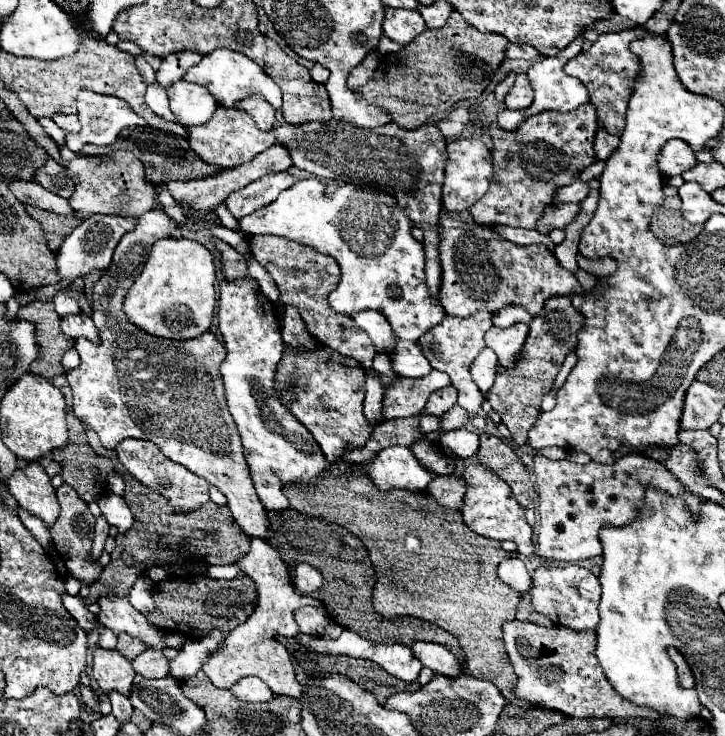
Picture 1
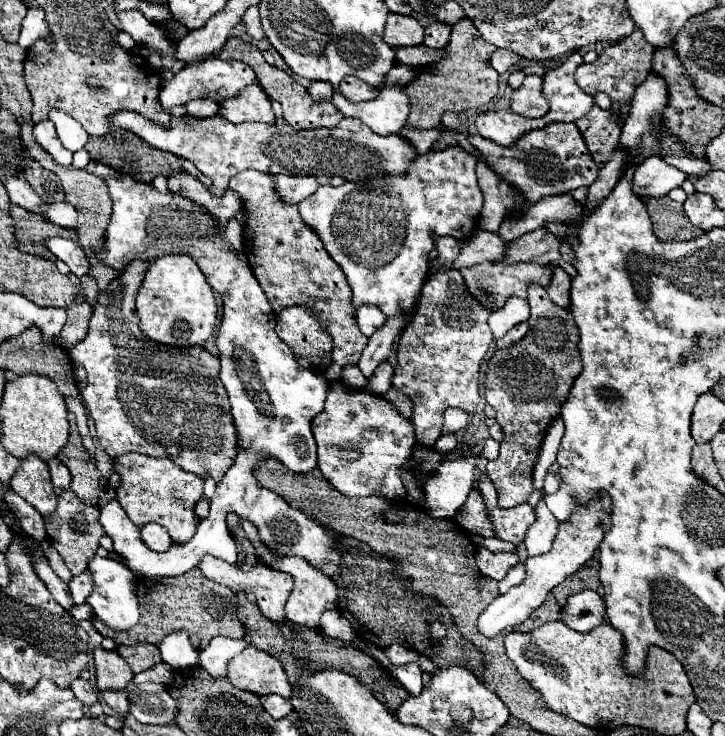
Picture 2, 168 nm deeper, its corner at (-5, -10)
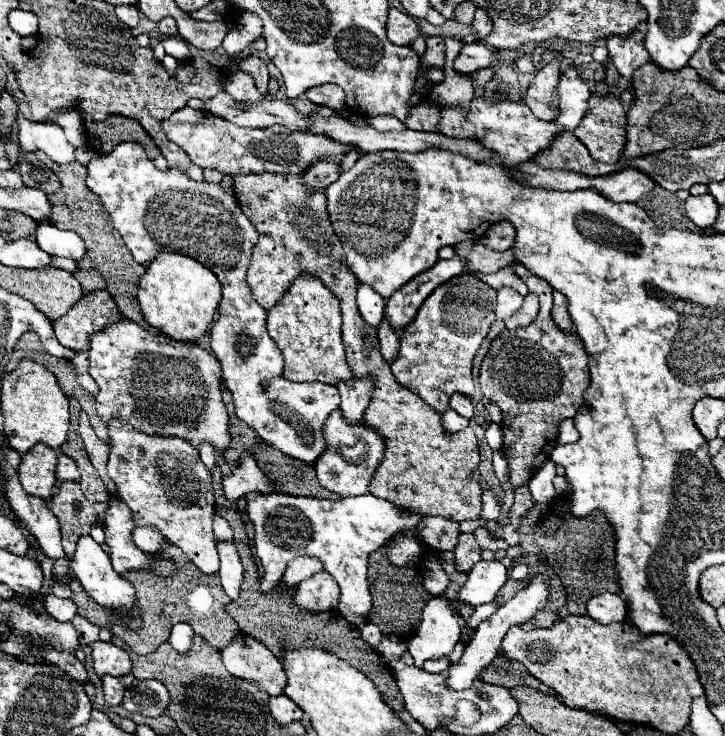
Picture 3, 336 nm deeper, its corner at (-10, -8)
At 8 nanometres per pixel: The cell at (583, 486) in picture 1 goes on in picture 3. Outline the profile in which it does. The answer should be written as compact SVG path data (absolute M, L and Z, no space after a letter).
M536 575L532 579L532 583L520 591L518 595L514 595L514 599L510 599L508 603L504 603L488 621L480 623L480 627L476 629L474 637L470 639L470 643L466 645L462 657L456 661L456 663L450 663L450 669L448 669L448 679L446 679L446 685L448 689L454 689L454 691L462 691L462 689L468 689L472 687L472 683L480 677L480 673L492 663L492 659L498 655L498 649L500 649L500 643L504 639L504 635L508 633L508 629L512 625L522 625L526 623L538 609L542 609L546 605L546 599L550 595L550 589L548 589L548 583L546 583L546 577L544 575Z

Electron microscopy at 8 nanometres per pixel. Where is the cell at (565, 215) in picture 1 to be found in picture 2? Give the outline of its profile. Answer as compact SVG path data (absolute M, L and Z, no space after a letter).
M547 227L529 231L509 243L505 263L527 261L527 263L539 263L539 265L557 265L561 259L559 255L561 243L563 241L557 235L551 235Z

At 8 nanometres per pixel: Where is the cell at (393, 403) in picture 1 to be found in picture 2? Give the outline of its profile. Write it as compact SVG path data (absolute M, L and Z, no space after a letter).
M333 381L329 383L327 389L327 401L325 409L315 415L313 419L313 435L317 441L317 461L319 469L323 471L323 477L343 495L347 497L367 497L367 495L383 495L383 497L405 497L405 487L399 479L399 467L407 457L413 453L415 445L415 429L411 419L399 415L381 397L371 395L365 389L353 389L347 387L343 381Z

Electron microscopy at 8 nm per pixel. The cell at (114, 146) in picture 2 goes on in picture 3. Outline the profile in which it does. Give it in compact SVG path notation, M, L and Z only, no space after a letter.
M81 111L80 113L84 119L84 127L92 151L112 153L112 149L116 149L116 145L124 141L138 141L150 159L156 159L160 155L160 149L154 145L154 141L148 137L148 133L140 127L136 119L124 115L112 115L104 121L92 121L92 117Z

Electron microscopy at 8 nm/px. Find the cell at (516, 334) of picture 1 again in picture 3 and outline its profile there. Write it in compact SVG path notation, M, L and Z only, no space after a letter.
M528 293L528 295L524 297L522 307L506 321L506 327L508 327L508 329L526 327L526 325L530 325L530 323L536 319L536 315L538 315L538 297L532 295L532 293Z

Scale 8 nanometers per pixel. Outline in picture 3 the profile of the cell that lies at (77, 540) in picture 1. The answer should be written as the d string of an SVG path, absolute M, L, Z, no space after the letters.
M78 481L60 483L58 495L48 501L48 509L58 517L62 529L62 545L70 559L76 549L76 541L88 535L92 527L104 523L108 503L92 503L84 497Z

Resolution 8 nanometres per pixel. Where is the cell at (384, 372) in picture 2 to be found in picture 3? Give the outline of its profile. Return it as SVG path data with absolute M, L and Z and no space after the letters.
M386 317L378 325L378 339L380 339L380 353L384 355L384 359L388 363L394 361L398 355L398 335Z

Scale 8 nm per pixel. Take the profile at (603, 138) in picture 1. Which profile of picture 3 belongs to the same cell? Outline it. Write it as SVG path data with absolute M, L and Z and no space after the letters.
M590 95L588 99L588 109L584 119L580 121L580 125L574 129L574 135L588 147L590 155L596 161L604 161L604 163L616 163L622 153L624 153L624 145L626 145L626 111L620 105L620 101L616 99L616 95Z

